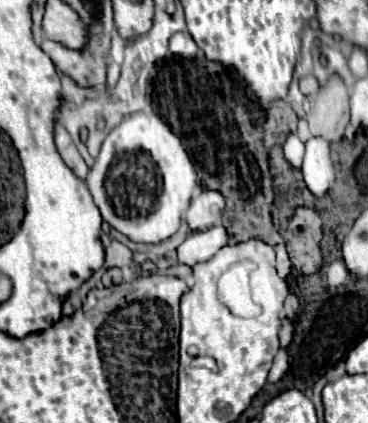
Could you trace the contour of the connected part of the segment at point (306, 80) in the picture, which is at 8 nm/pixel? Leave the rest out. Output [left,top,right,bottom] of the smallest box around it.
[300,75,320,95]

